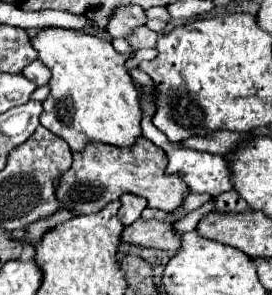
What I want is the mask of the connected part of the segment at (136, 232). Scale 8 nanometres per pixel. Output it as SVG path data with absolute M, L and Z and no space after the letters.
M137 219L133 225L125 227L121 233L121 241L143 245L143 247L155 247L155 249L167 249L177 251L179 249L179 235L173 233L173 225L169 221L157 221L157 219Z

